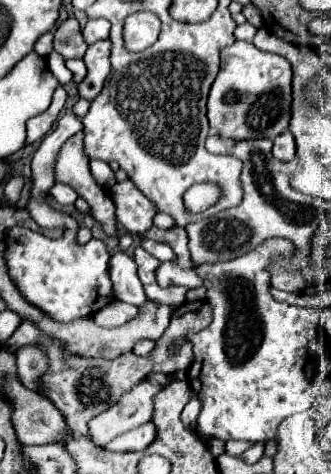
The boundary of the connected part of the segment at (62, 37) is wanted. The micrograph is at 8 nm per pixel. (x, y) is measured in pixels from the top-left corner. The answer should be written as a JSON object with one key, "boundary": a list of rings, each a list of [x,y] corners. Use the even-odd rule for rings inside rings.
{"boundary":[[[68,18],[66,22],[62,22],[56,32],[54,32],[54,52],[62,54],[64,60],[70,58],[84,58],[88,44],[82,38],[80,26],[76,22],[76,18]]]}

